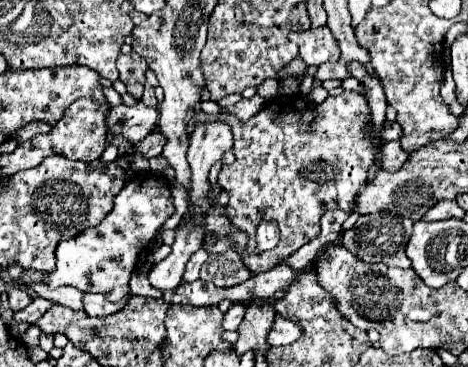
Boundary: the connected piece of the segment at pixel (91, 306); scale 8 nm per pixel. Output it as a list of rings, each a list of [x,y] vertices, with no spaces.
[[[129,293],[129,295],[125,295],[121,301],[117,301],[117,303],[111,303],[111,301],[107,301],[103,295],[83,295],[83,301],[85,301],[85,313],[89,313],[89,315],[93,315],[93,317],[105,317],[105,315],[113,315],[113,313],[117,313],[117,311],[121,311],[121,307],[125,307],[125,303],[131,299],[133,295]]]

